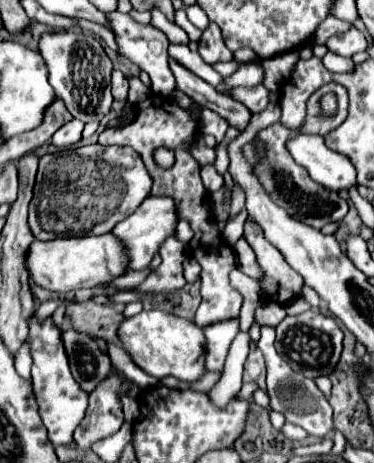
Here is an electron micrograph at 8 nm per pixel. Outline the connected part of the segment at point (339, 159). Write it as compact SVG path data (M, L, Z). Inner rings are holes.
M299 133L287 141L287 151L291 157L307 169L309 177L331 191L349 189L357 185L355 169L345 155L331 151L321 135Z

